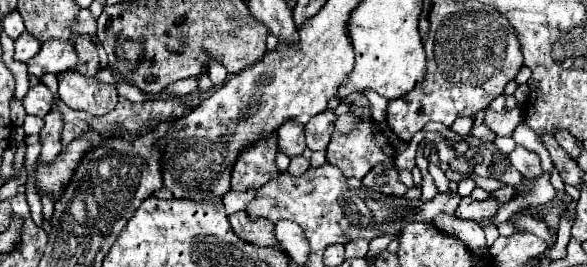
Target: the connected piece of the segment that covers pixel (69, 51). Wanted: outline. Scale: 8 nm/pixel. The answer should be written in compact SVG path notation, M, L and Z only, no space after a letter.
M48 40L42 44L38 56L28 62L28 74L40 78L44 74L58 74L72 70L78 64L78 54L72 40Z

